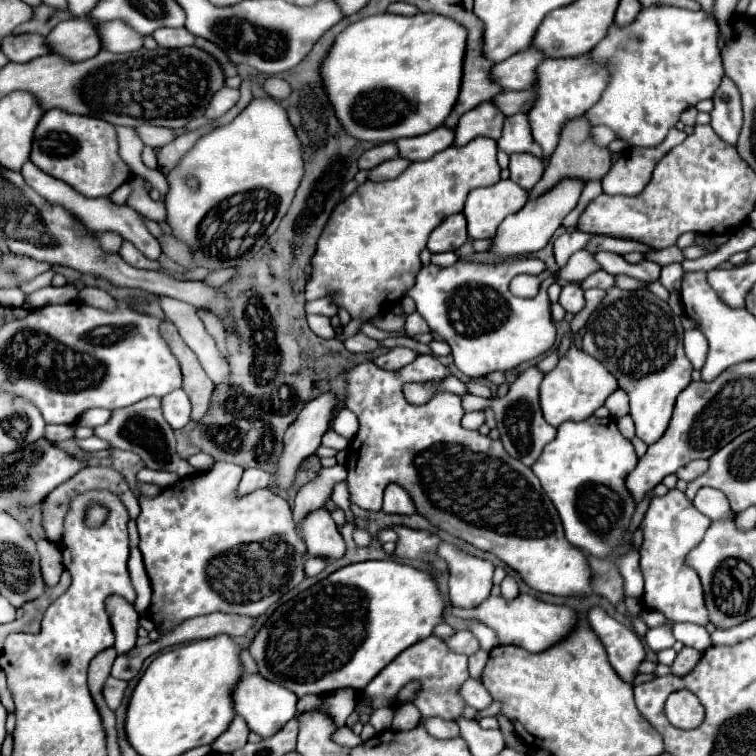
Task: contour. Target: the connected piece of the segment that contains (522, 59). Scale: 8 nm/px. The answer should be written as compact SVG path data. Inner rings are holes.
M536 46L526 48L496 64L492 68L492 80L498 82L504 90L528 90L536 84L536 68L544 58L544 52Z

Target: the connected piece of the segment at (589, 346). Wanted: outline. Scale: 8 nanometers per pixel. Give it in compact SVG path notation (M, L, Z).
M614 286L588 318L582 336L582 350L600 360L616 376L618 388L630 396L636 436L648 446L666 432L676 396L692 380L692 364L684 354L682 334L680 318L672 314L668 302L648 290L624 292Z

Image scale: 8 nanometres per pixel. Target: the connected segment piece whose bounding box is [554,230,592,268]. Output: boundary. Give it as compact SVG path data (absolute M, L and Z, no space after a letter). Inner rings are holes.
M570 230L562 236L558 236L554 240L554 256L556 256L556 264L558 268L564 268L568 258L578 252L578 250L584 250L584 246L592 240L592 234L584 234L580 230Z

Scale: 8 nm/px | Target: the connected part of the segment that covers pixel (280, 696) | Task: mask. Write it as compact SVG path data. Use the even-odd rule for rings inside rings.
M244 674L234 690L236 714L240 714L246 720L248 728L262 738L274 736L288 720L296 718L296 714L298 714L296 702L298 702L298 698L292 690L288 690L280 684L274 684L270 680L264 680L260 674Z

